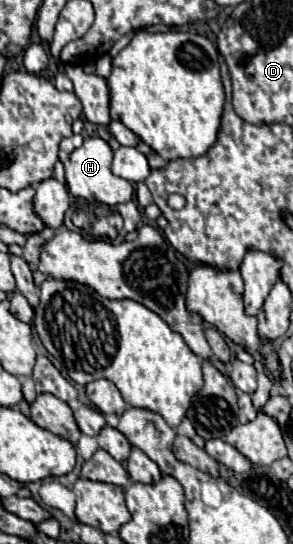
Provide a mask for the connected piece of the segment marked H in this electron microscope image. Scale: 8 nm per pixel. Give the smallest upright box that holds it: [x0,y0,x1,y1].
[63,137,133,207]

